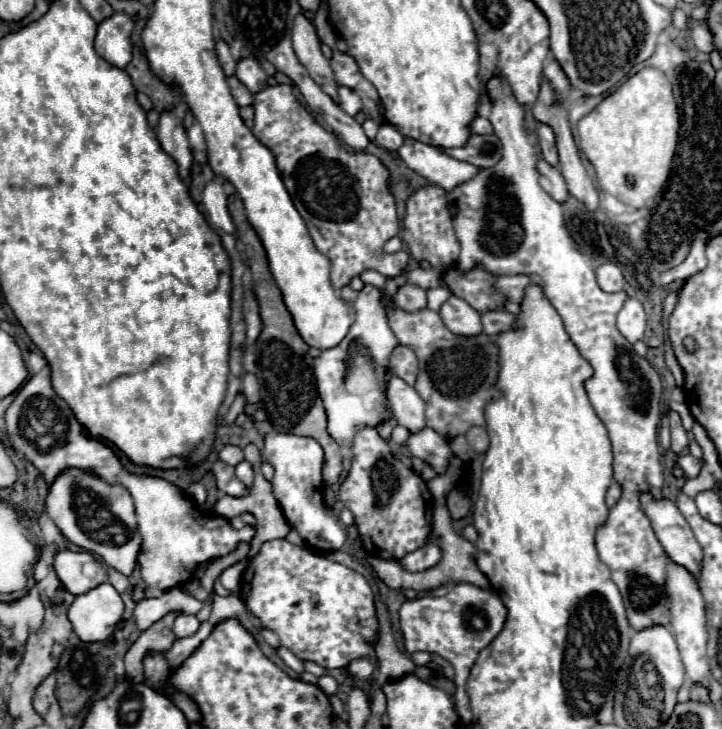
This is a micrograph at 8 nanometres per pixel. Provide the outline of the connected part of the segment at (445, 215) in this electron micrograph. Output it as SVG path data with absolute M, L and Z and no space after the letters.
M425 185L415 189L407 199L407 213L403 219L403 231L401 237L405 245L409 247L411 257L417 261L427 261L433 269L445 273L449 267L457 263L459 257L459 241L453 233L453 221L447 209L445 189L437 185Z

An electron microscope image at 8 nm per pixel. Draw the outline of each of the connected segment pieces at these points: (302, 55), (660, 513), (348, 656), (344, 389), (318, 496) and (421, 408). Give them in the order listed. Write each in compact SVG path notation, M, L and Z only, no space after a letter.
M299 13L295 17L295 25L293 25L293 49L295 49L295 55L299 57L301 65L311 75L311 79L327 95L331 95L333 101L337 101L337 87L339 85L333 81L333 71L329 67L329 61L321 53L321 41L317 37L317 31L315 31L315 27L311 25L311 21L303 13Z
M649 491L639 493L641 507L651 521L651 527L663 545L667 557L675 563L697 573L697 561L701 561L701 545L693 541L693 531L689 529L681 511L669 499L657 499Z
M287 539L265 541L251 559L241 579L241 599L259 617L263 627L275 631L281 645L299 659L309 659L325 669L347 667L355 659L377 661L375 643L379 621L375 597L363 575L329 561Z
M365 285L363 291L353 291L351 287L341 289L341 297L347 299L355 309L355 323L351 325L347 337L333 349L323 351L315 359L315 379L319 397L327 409L329 435L339 445L351 445L355 431L361 425L379 425L389 417L385 405L385 385L379 375L387 373L389 355L397 347L397 339L387 323L387 311L381 301L381 291L373 285Z
M271 433L265 437L263 457L273 465L273 493L275 499L291 525L303 541L317 551L339 551L347 543L347 533L337 523L337 517L325 507L323 499L323 449L311 437L293 437L291 433Z
M391 377L387 385L387 401L393 417L399 425L407 427L411 433L425 427L425 403L419 393L399 377Z

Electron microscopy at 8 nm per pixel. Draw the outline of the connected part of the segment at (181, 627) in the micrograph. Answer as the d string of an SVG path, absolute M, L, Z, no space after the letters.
M179 615L177 619L175 619L175 625L173 625L173 633L175 633L175 637L191 637L193 633L197 633L197 629L199 629L199 619L195 617L195 615Z

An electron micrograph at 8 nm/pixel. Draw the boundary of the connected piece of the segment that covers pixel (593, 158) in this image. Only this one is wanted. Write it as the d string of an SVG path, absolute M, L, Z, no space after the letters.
M643 67L629 77L617 91L607 95L591 113L579 119L579 149L591 161L597 175L597 185L603 193L617 197L621 203L641 209L665 185L679 137L679 109L671 91L669 79L655 67Z

